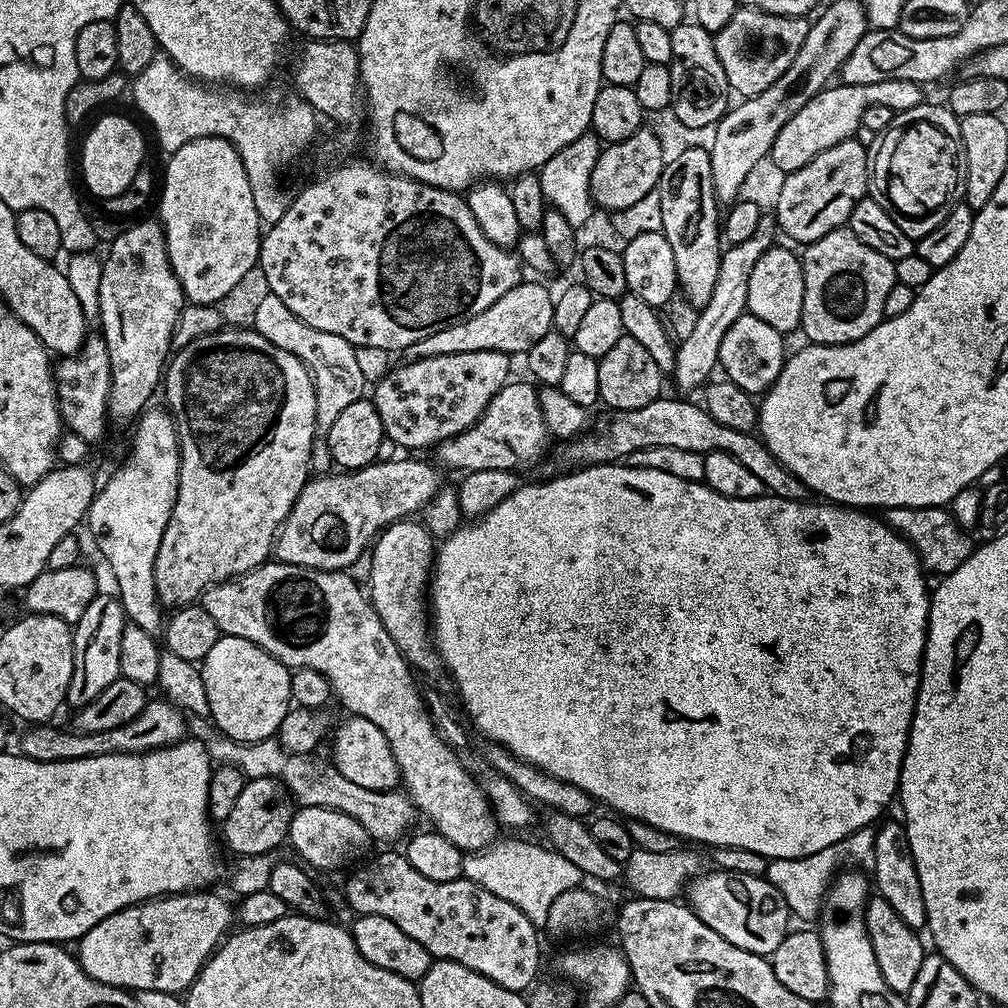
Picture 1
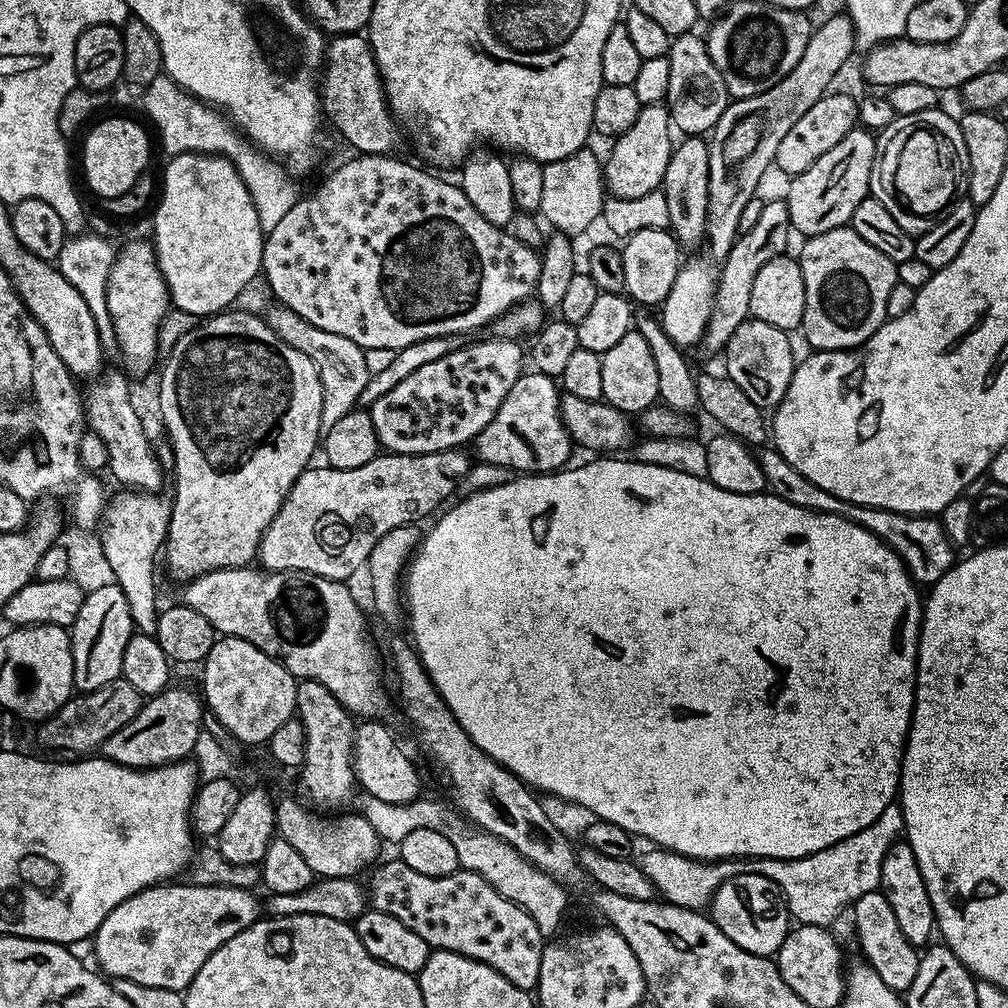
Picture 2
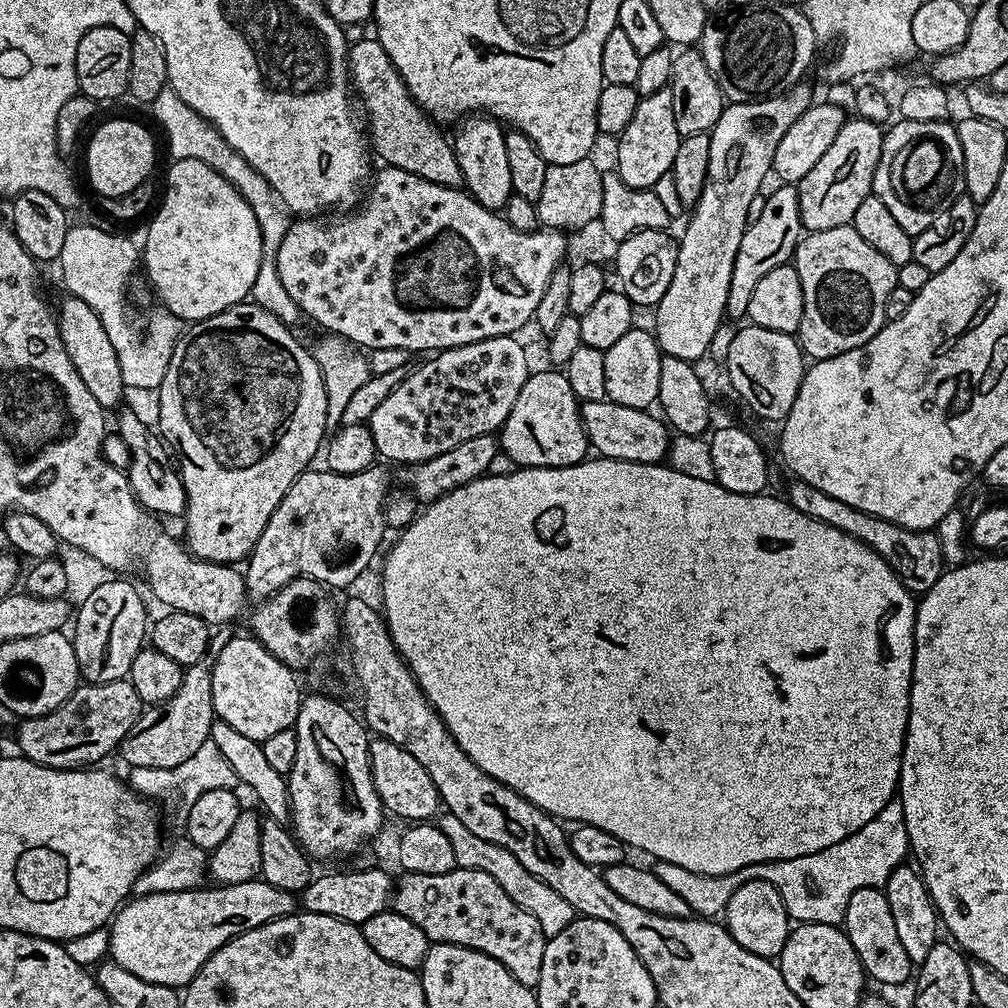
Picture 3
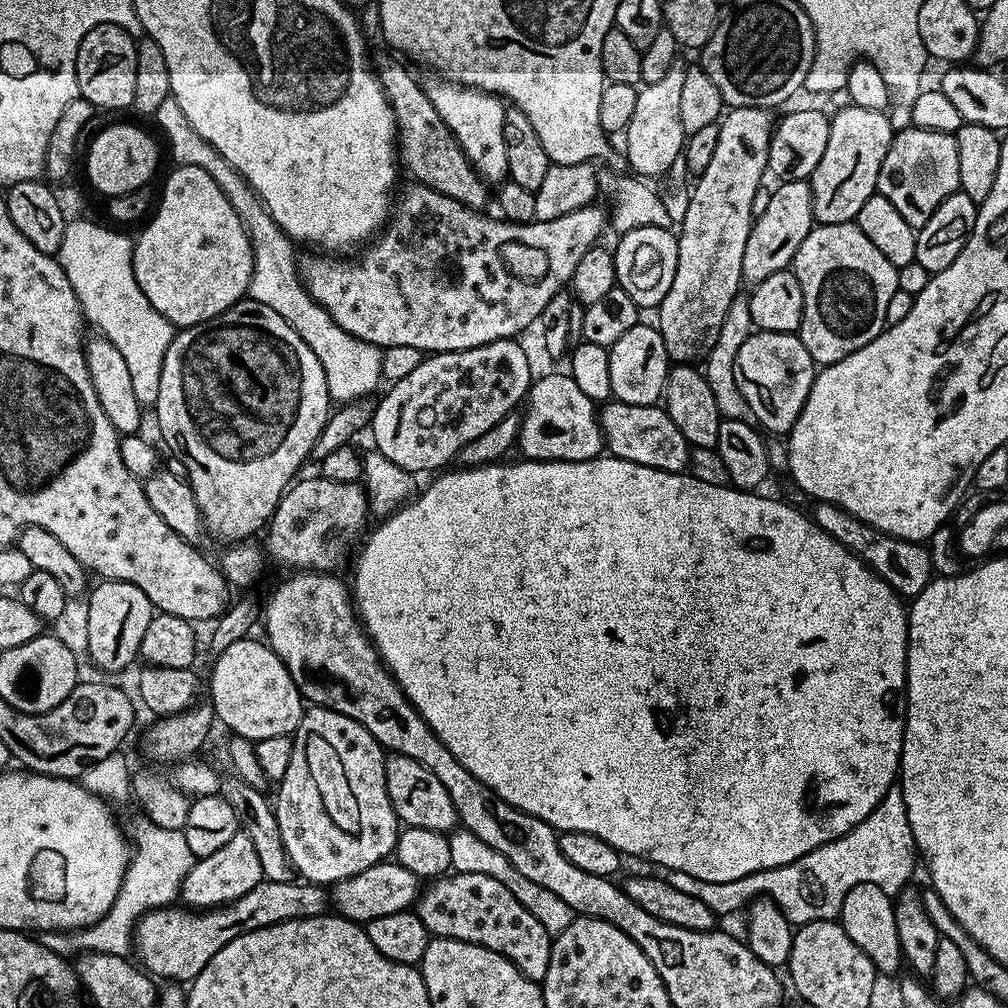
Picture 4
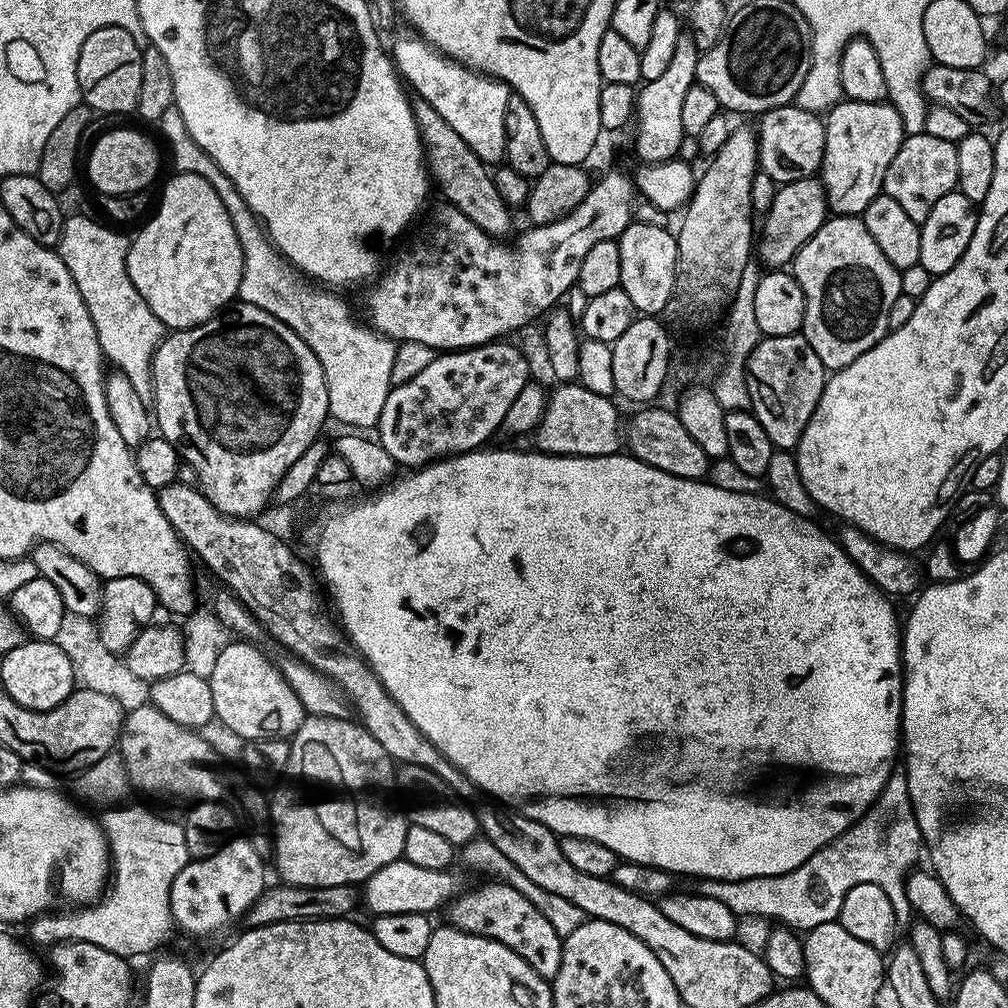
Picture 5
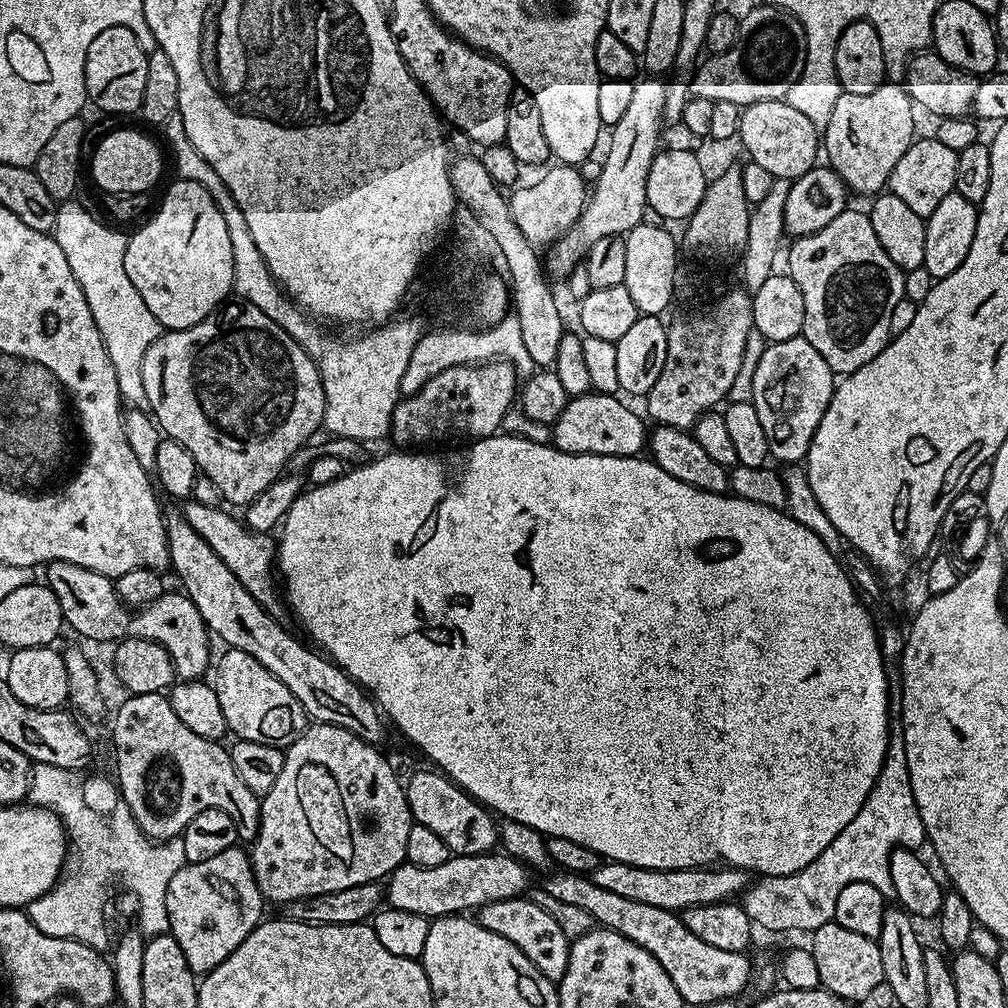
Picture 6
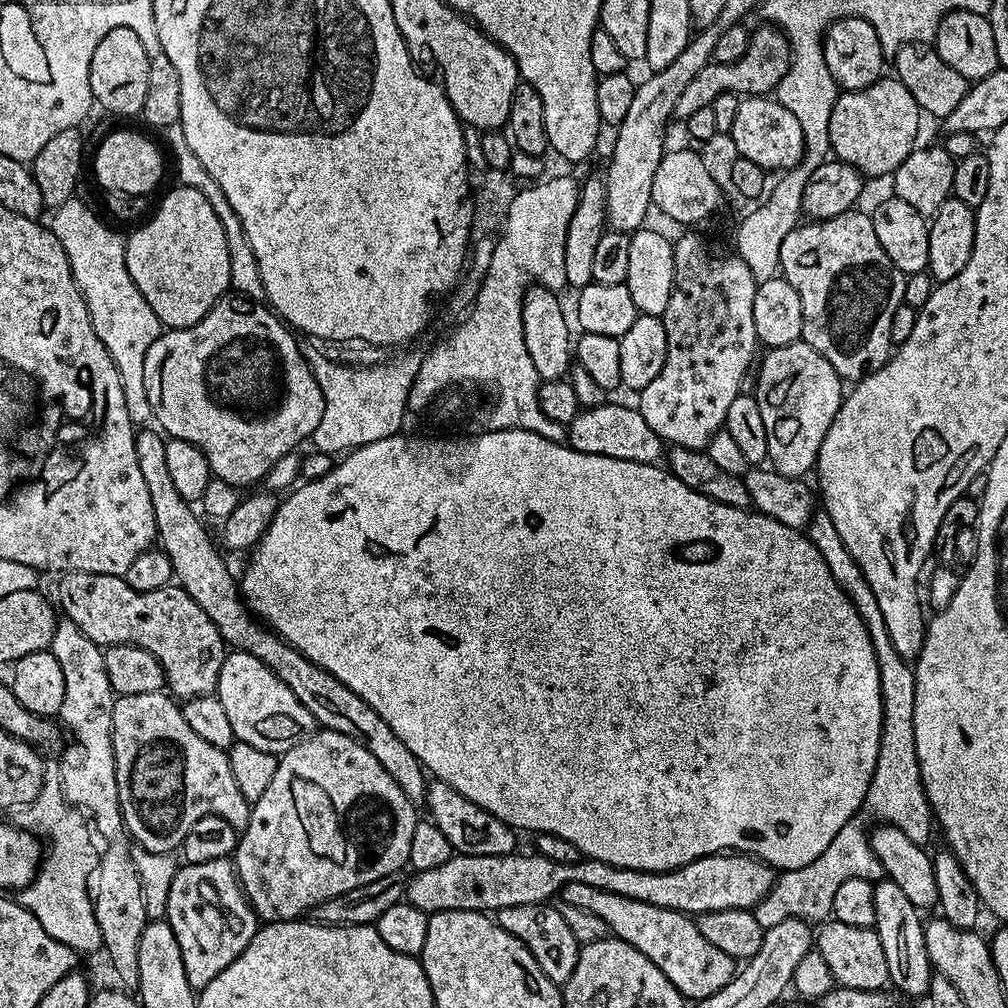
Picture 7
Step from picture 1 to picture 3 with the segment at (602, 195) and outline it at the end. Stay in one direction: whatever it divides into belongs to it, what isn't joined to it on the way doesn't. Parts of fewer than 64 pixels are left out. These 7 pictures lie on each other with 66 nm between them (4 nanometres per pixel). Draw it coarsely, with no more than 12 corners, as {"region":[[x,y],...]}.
{"region":[[671,87],[641,96],[615,141],[628,187],[655,189],[681,139]]}

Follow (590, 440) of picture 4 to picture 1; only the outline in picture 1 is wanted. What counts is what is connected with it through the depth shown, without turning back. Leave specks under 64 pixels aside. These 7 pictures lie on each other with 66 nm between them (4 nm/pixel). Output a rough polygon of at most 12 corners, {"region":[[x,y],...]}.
{"region":[[505,384],[435,463],[465,474],[542,459],[537,389]]}

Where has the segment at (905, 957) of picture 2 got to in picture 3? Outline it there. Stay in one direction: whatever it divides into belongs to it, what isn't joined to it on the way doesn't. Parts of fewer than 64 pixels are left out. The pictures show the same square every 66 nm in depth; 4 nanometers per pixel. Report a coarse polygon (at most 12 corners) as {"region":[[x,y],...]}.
{"region":[[854,890],[842,927],[880,984],[913,979],[890,902]]}

